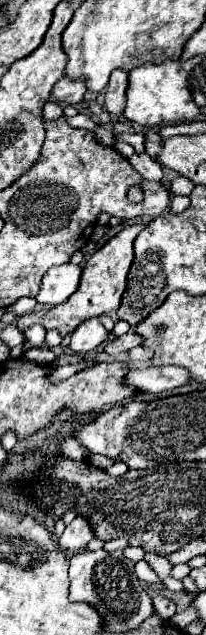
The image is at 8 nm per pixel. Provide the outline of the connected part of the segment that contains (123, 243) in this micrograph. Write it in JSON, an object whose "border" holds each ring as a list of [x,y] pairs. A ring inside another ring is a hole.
{"border":[[[134,224],[134,226],[126,226],[120,234],[116,234],[114,238],[110,238],[98,252],[92,254],[92,258],[86,262],[82,278],[80,278],[80,286],[78,290],[62,304],[52,306],[44,312],[32,312],[26,316],[18,318],[18,328],[22,332],[26,332],[30,326],[40,324],[46,330],[58,330],[60,336],[68,336],[74,332],[74,328],[88,320],[88,318],[98,318],[110,310],[116,310],[120,306],[120,298],[122,292],[126,288],[126,274],[130,270],[130,264],[134,260],[134,250],[132,250],[132,242],[138,236],[138,232],[144,228],[144,224]]]}

